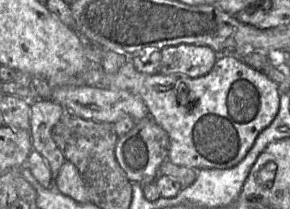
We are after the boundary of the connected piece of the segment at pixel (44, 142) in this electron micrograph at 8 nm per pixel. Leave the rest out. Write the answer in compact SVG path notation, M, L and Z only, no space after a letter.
M39 99L31 105L30 134L33 149L47 161L51 169L50 189L57 191L57 176L66 161L52 137L52 129L59 122L65 109L49 99Z

